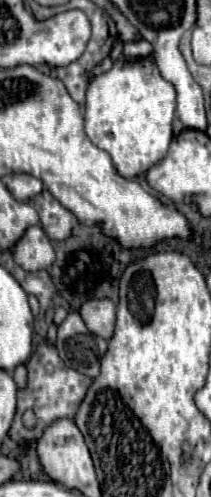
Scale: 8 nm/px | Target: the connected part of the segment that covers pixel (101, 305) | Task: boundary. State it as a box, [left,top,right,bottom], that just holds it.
[80,298,116,340]

